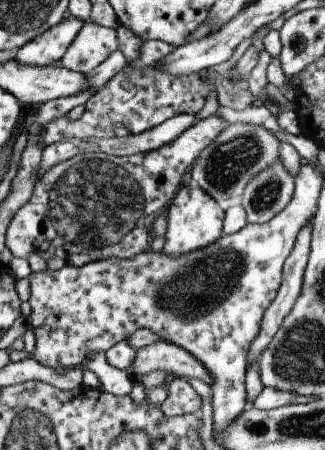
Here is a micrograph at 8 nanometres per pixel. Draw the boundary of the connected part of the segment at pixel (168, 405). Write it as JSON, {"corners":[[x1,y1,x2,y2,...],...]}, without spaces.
{"corners":[[180,377,170,378,166,383,168,396,160,405,163,414,178,417,186,414,201,413,201,396,192,388,189,380]]}

